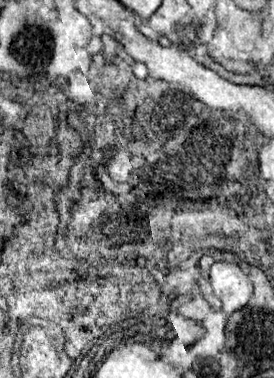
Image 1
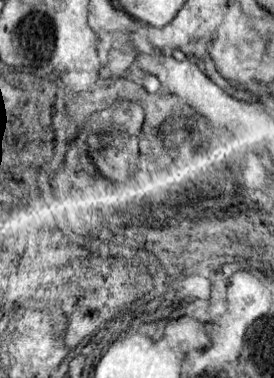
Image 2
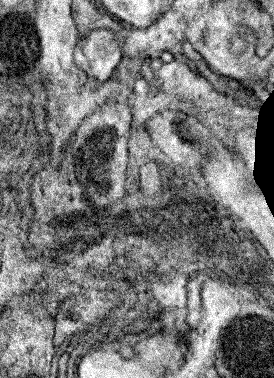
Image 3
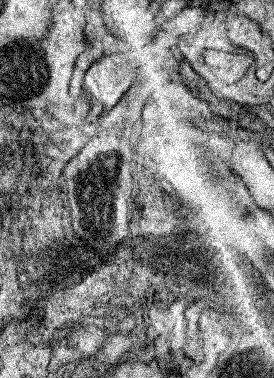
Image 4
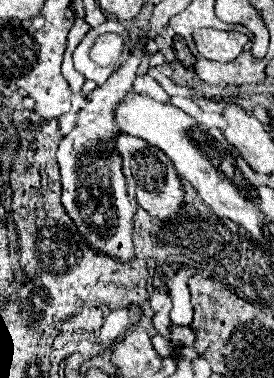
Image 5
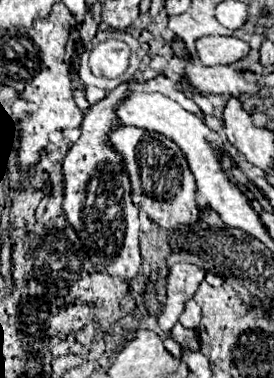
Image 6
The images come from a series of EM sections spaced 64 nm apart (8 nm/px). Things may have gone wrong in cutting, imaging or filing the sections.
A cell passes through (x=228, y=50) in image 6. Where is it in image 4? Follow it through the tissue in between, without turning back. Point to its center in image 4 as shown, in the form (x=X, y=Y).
(x=226, y=66)

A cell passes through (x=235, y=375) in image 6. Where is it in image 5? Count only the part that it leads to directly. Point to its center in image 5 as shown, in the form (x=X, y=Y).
(x=243, y=344)

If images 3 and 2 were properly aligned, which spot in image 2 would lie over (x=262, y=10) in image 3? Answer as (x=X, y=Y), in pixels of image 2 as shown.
(x=270, y=17)

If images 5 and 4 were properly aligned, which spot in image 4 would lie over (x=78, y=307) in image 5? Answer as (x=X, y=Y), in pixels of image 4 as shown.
(x=74, y=332)

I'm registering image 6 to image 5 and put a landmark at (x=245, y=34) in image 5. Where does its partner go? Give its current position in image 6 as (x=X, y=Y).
(x=255, y=43)

